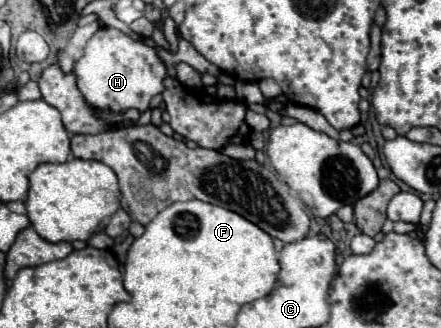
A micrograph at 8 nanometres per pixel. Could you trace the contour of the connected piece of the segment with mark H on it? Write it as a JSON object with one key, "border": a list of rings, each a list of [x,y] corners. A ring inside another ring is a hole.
{"border":[[[102,28],[88,40],[84,56],[74,64],[74,72],[78,76],[80,92],[96,108],[110,108],[112,112],[138,108],[144,112],[150,108],[152,96],[160,94],[164,88],[162,80],[166,76],[166,66],[156,50],[144,42],[132,40],[120,30]]]}

